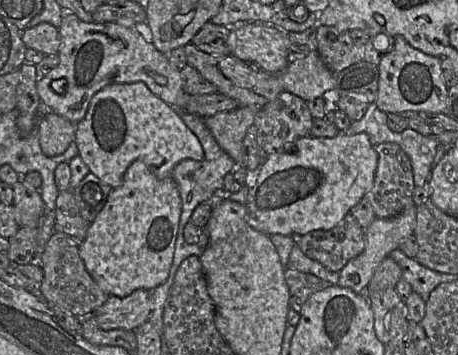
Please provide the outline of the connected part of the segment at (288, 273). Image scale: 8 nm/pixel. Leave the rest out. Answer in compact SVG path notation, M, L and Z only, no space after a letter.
M285 268L284 277L289 289L289 307L292 306L299 313L311 294L333 285L330 282L324 281L310 273L301 272L291 268Z

